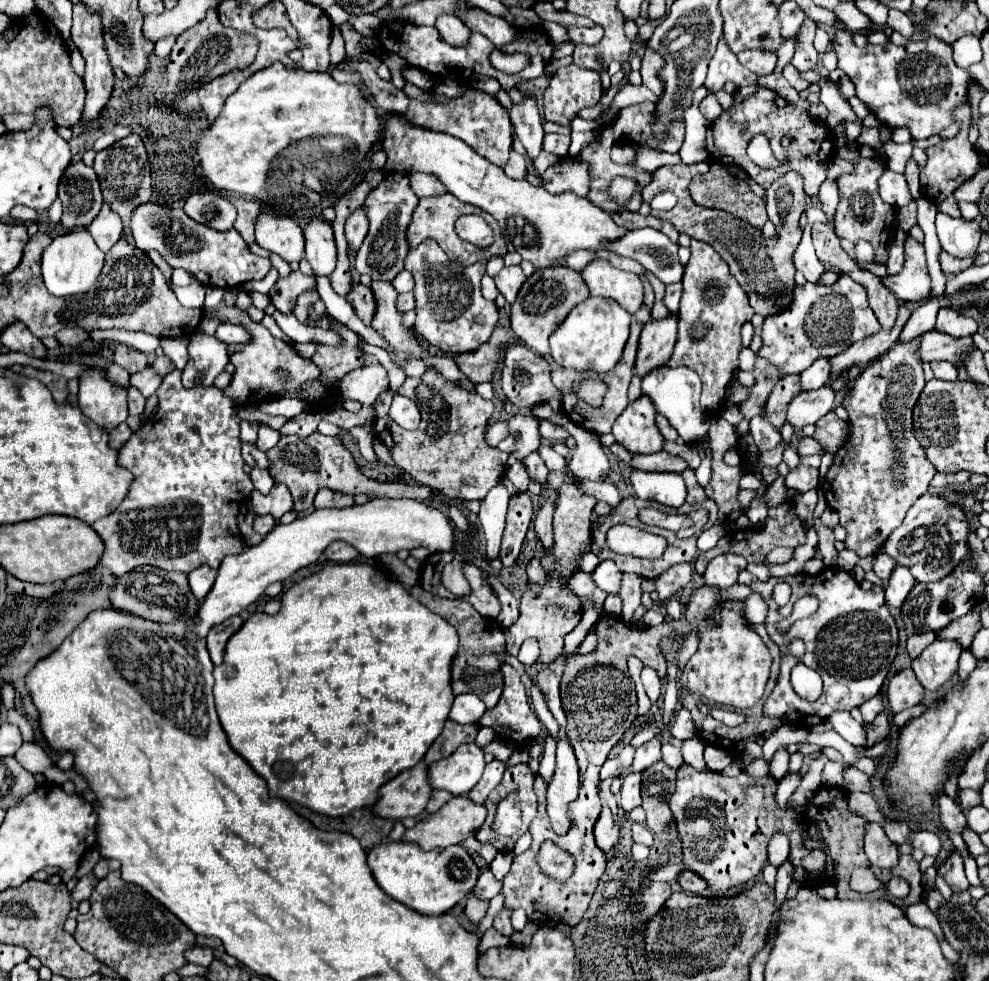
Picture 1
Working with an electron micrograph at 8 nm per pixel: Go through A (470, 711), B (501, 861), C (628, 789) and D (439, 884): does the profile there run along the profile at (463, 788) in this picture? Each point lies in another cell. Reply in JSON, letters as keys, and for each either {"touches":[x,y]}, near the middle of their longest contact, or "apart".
{"A":"apart","B":"apart","C":"apart","D":"apart"}

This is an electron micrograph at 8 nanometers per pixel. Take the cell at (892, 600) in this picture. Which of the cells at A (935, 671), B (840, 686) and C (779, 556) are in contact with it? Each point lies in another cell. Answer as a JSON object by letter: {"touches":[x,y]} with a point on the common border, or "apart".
{"A":"apart","B":{"touches":[884,598]},"C":"apart"}

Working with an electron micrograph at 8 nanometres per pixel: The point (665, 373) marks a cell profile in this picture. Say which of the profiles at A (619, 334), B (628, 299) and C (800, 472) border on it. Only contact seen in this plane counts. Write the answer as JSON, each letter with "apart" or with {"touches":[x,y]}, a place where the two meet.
{"A":"apart","B":"apart","C":"apart"}

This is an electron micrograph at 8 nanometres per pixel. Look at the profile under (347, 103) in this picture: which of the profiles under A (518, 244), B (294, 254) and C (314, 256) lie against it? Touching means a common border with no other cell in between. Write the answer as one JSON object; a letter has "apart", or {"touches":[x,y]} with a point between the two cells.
{"A":{"touches":[383,127]},"B":{"touches":[282,214]},"C":{"touches":[313,218]}}

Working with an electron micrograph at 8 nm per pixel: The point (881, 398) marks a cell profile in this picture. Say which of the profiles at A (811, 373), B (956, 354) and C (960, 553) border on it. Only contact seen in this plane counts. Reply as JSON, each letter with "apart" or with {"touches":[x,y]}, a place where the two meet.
{"A":"apart","B":{"touches":[919,349]},"C":{"touches":[903,518]}}

